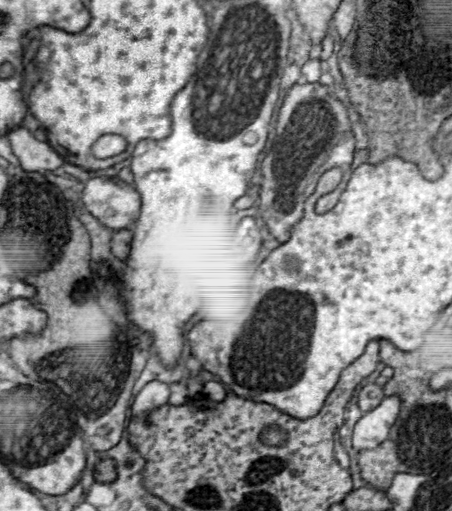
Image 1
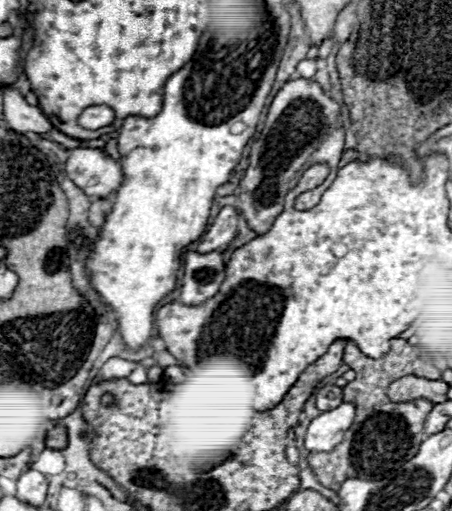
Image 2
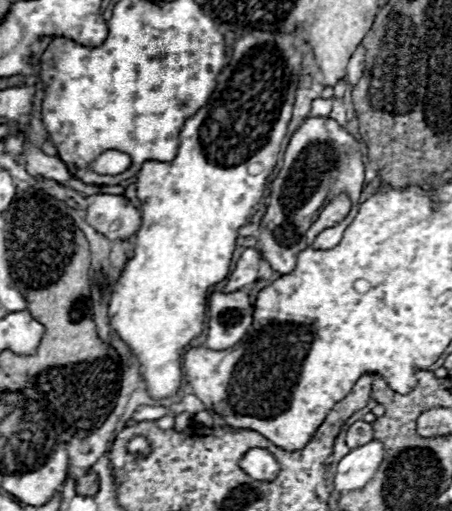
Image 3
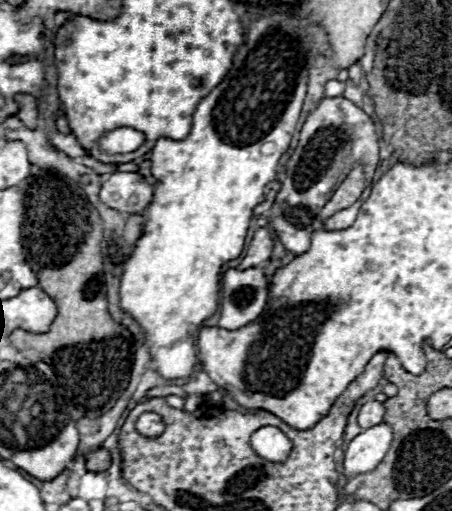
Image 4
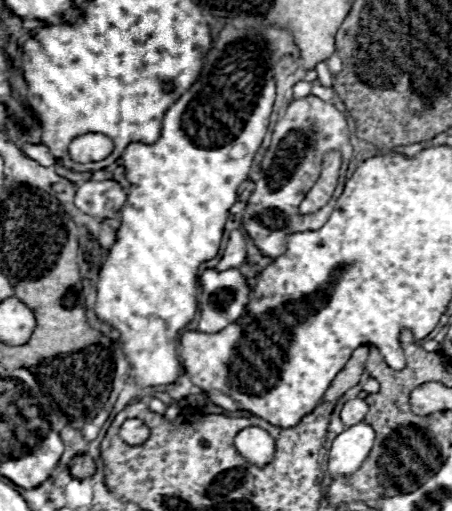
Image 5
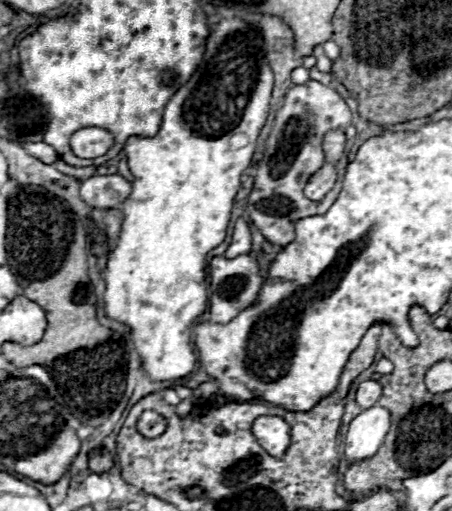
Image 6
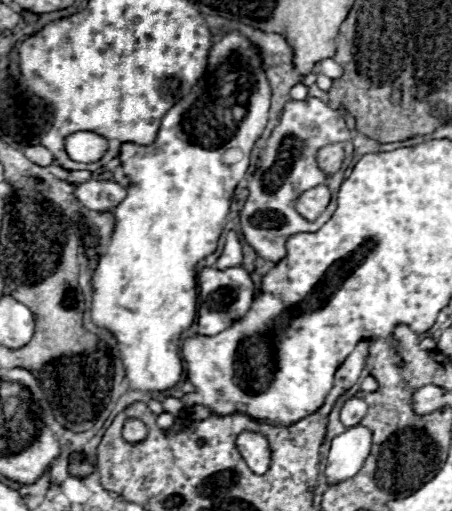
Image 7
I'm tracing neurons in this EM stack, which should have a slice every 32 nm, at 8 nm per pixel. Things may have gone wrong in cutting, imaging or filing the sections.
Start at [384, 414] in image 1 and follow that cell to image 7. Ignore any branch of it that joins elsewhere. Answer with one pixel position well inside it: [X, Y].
[349, 451]

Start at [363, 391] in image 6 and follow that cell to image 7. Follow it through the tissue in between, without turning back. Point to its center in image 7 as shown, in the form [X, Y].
[356, 409]

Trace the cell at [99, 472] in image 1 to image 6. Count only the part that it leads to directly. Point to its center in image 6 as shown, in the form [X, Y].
[100, 462]

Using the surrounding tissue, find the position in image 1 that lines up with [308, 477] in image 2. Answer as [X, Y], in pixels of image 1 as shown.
[358, 479]

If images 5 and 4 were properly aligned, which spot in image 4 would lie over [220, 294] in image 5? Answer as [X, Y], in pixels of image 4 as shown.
[241, 292]

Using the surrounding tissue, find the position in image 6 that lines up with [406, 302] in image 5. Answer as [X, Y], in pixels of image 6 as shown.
[416, 281]

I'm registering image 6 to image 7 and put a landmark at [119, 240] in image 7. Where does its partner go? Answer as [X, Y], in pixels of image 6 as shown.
[126, 233]

